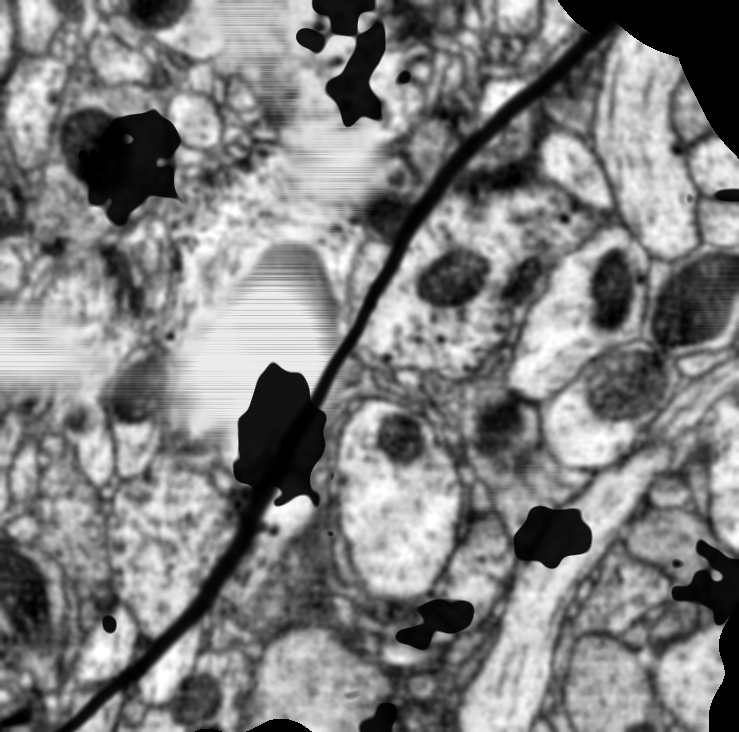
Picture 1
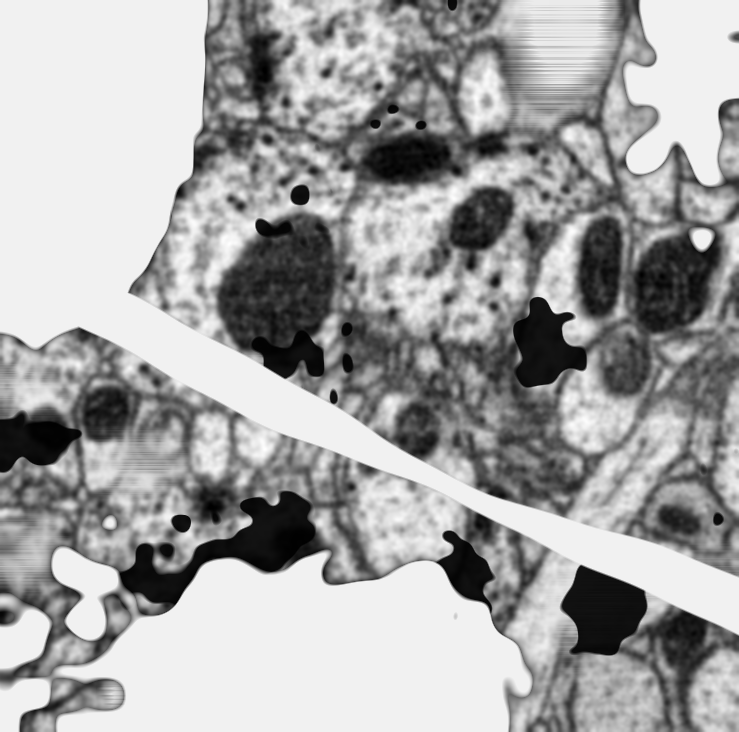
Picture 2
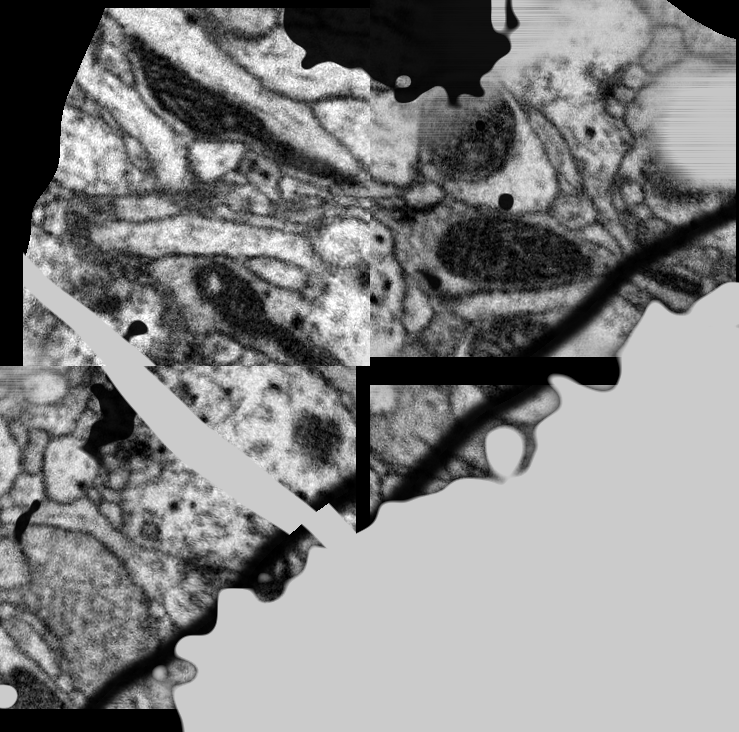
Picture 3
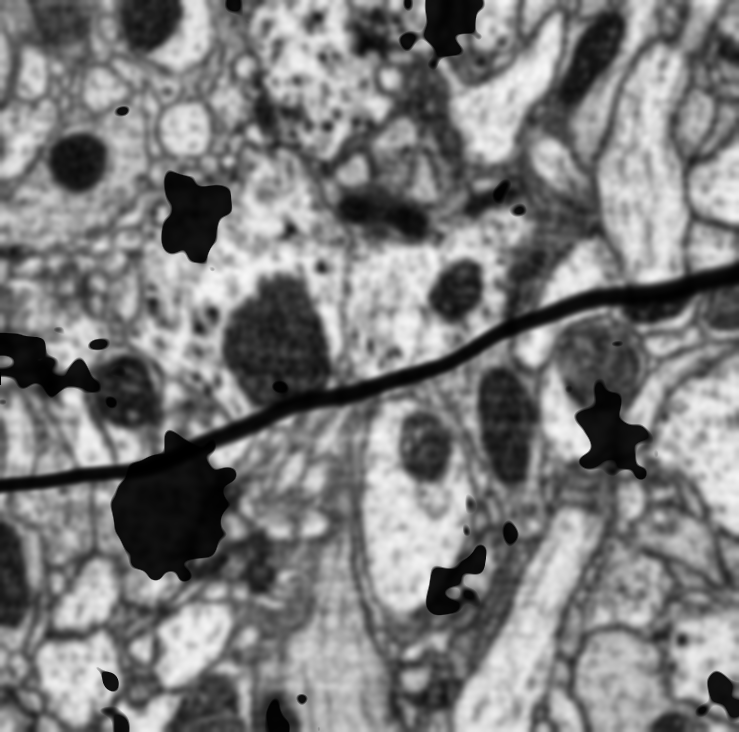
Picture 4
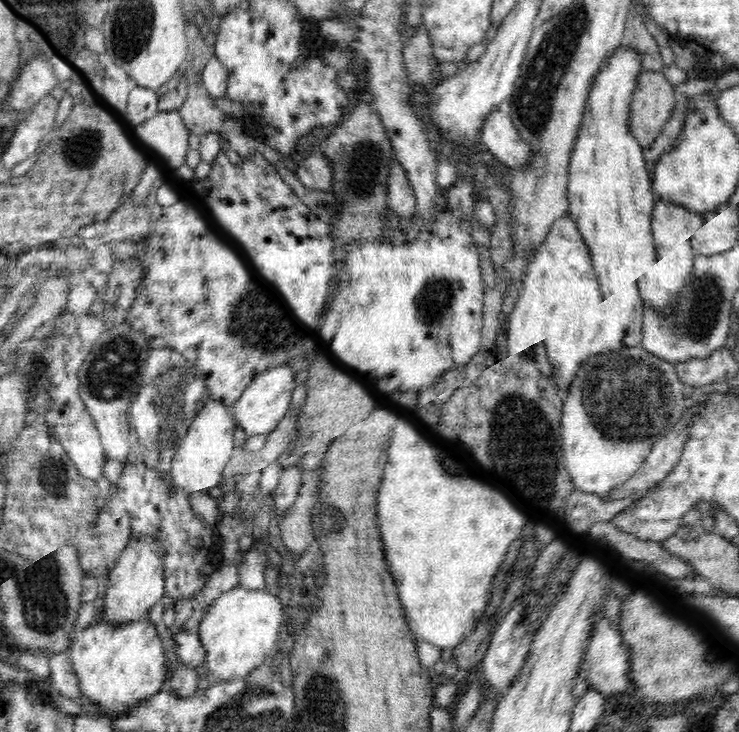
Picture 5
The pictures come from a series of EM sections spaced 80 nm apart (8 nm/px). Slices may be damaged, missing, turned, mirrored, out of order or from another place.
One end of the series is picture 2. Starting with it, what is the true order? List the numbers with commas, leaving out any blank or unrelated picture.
2, 1, 4, 5, 3

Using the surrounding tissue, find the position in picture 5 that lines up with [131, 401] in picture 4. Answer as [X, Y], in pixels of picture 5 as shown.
[114, 381]

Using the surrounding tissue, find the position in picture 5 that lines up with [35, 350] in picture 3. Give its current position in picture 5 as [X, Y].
[263, 15]

